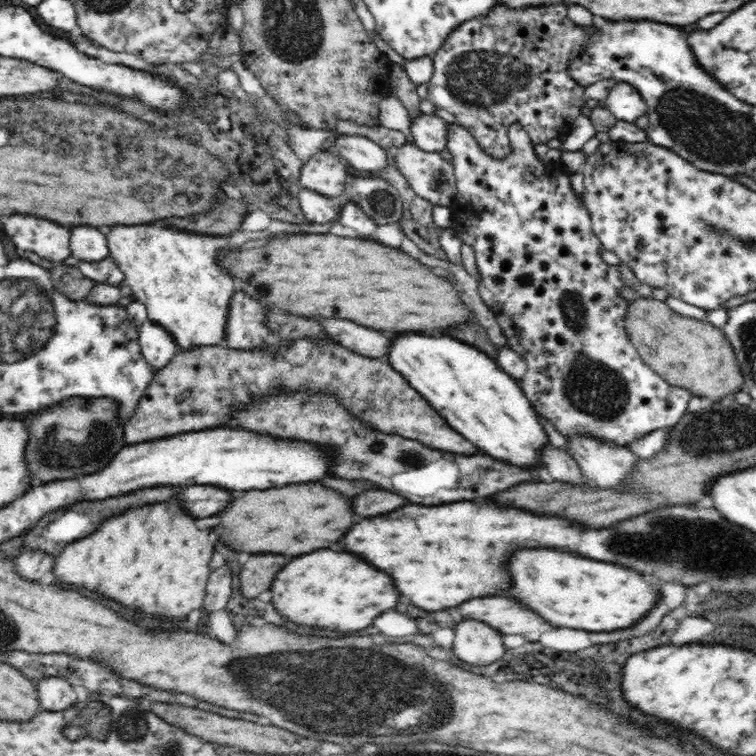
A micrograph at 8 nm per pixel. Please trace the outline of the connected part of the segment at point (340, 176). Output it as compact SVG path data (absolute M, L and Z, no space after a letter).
M322 149L302 166L300 184L303 188L323 194L324 196L340 198L346 177L351 169L340 155L332 154Z

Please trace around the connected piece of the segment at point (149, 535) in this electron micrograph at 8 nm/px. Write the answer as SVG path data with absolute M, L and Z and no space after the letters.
M150 504L108 518L92 536L66 544L54 562L60 582L82 586L108 596L124 608L164 616L162 622L184 620L184 614L202 606L210 574L210 530L196 528L182 508Z

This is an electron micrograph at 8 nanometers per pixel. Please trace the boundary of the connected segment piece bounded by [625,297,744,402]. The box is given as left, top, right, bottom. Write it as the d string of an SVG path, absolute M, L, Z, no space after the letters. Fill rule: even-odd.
M640 297L628 304L625 329L643 361L669 385L679 386L713 402L740 392L744 378L734 349L722 328L707 320L684 317L670 309L665 301ZM662 341L666 341L666 350L662 348ZM668 352L672 352L672 362L666 362L670 360Z

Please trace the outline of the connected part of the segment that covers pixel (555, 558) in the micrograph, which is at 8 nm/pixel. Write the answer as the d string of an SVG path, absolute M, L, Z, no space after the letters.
M516 550L506 568L512 578L510 588L514 598L552 626L568 626L590 632L610 632L620 630L622 626L628 628L654 606L660 594L660 586L648 586L638 574L624 570L622 566L594 562L590 558L562 550Z

